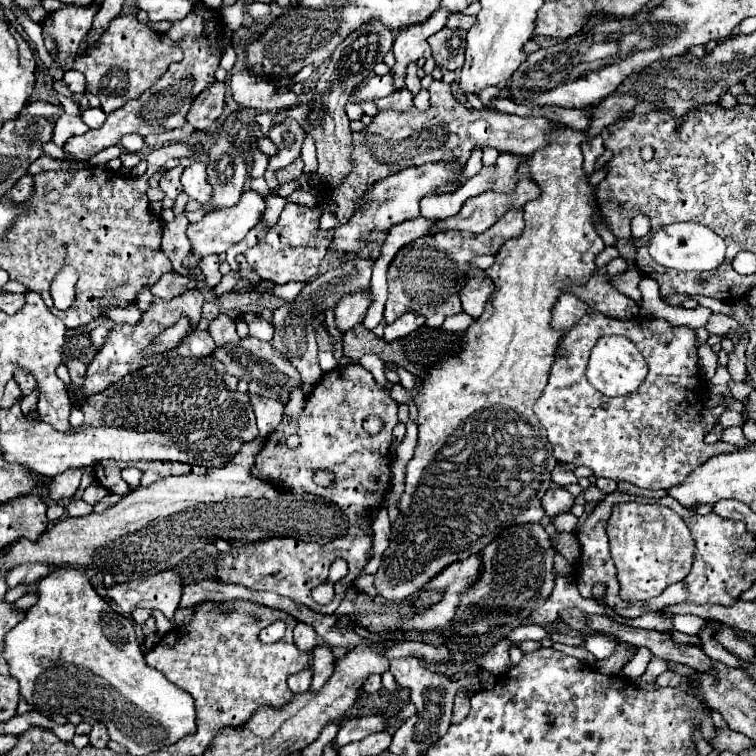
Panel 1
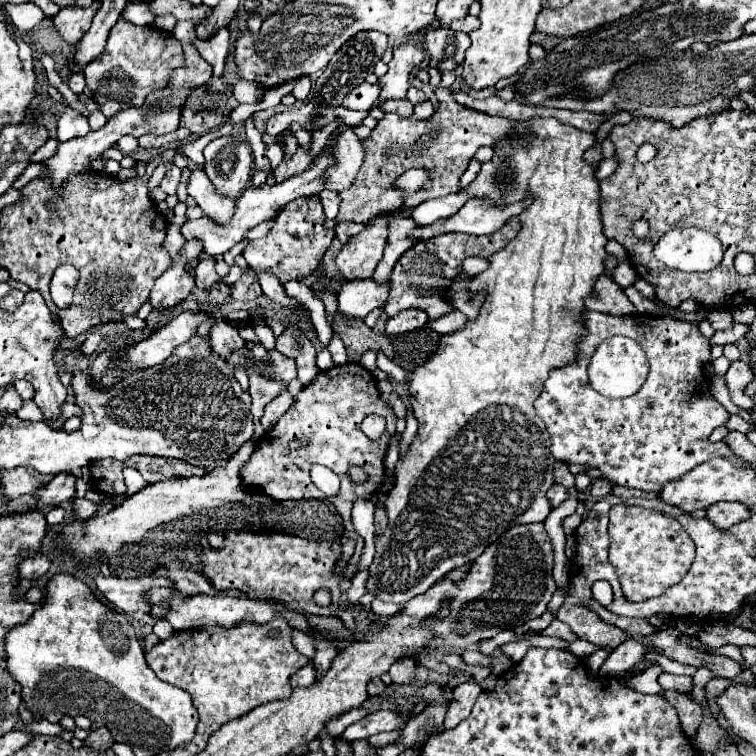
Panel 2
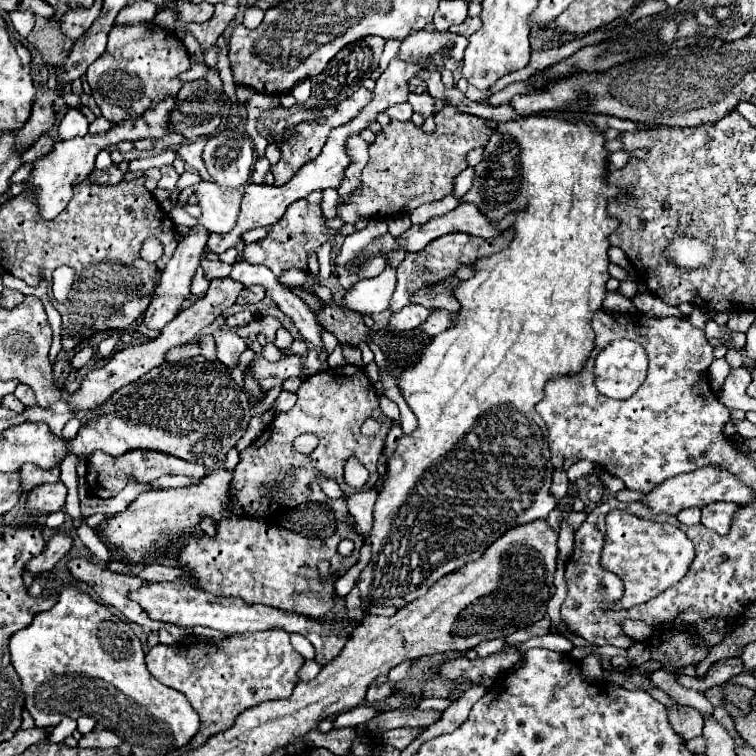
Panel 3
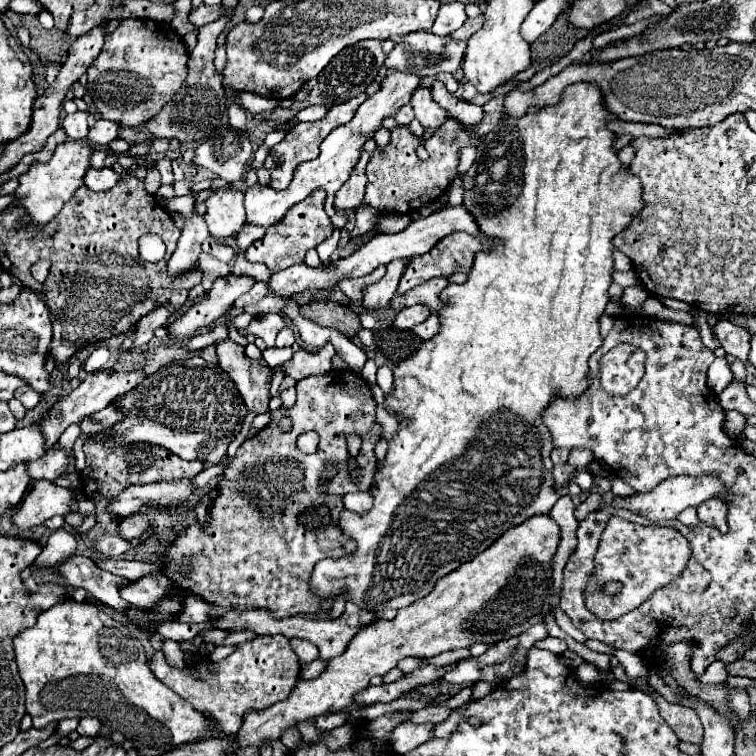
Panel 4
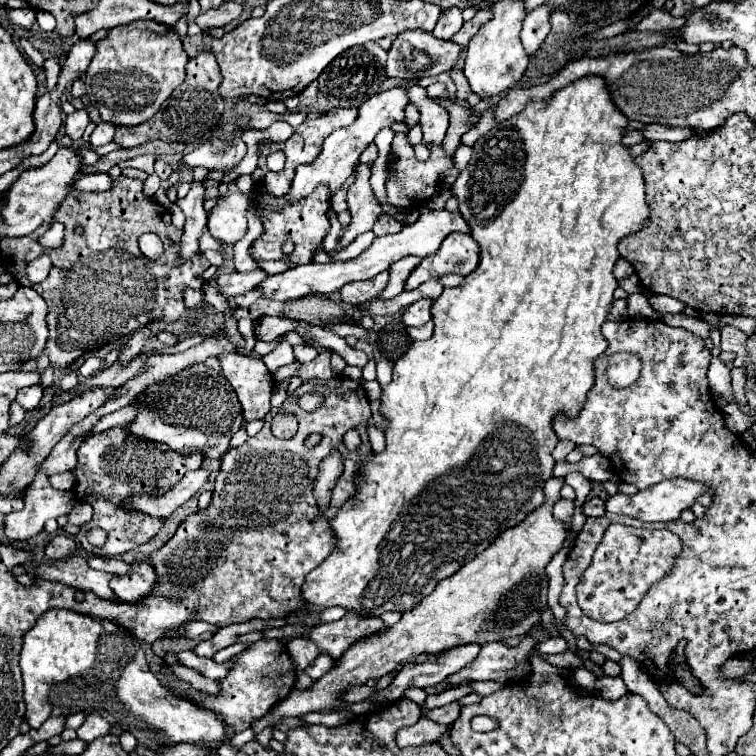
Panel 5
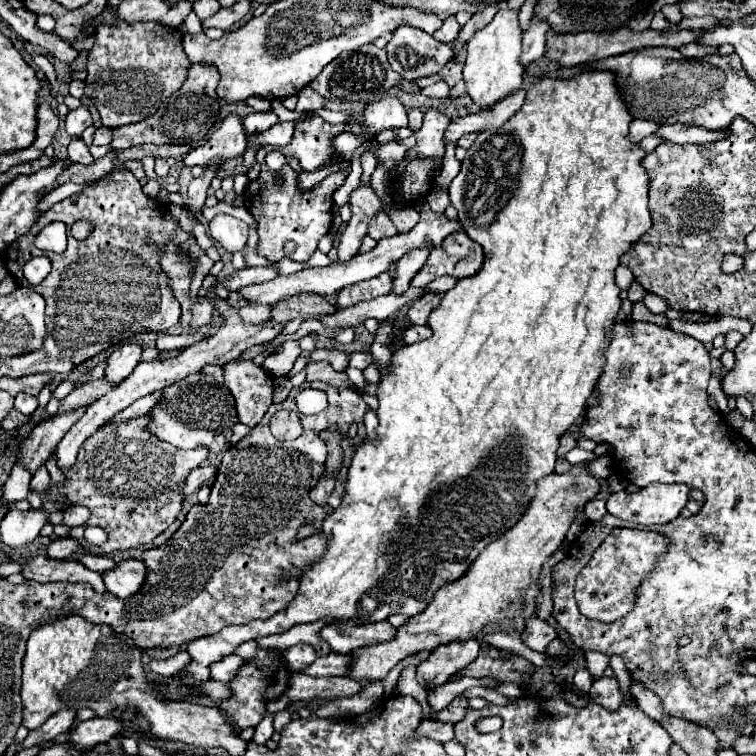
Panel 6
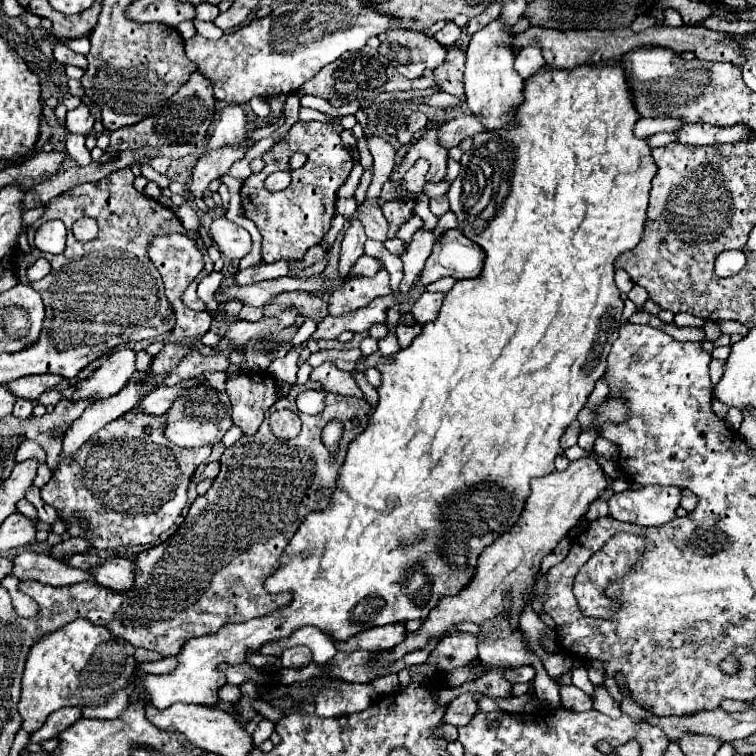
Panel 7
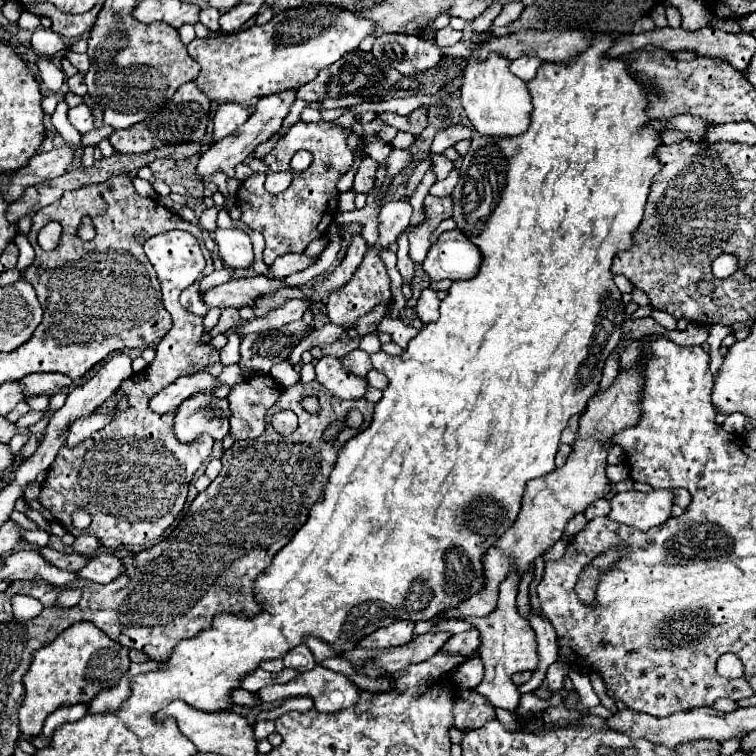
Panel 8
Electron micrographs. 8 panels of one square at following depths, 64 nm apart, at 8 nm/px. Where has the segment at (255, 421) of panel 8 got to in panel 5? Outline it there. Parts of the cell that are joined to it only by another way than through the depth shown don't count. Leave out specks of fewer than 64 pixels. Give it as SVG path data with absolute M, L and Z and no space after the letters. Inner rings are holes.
M238 352L220 356L222 374L236 390L244 420L260 420L270 410L270 394L272 394L272 374L258 358L246 358Z

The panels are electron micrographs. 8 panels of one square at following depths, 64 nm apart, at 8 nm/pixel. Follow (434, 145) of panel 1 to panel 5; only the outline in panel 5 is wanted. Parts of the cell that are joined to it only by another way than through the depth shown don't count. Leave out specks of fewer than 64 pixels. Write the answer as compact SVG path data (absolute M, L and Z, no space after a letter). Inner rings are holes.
M396 134L394 142L392 142L392 150L396 152L396 160L394 164L390 164L390 174L386 180L386 190L388 190L388 202L396 208L404 208L404 210L414 210L418 208L418 204L426 204L436 192L438 192L438 182L444 176L444 172L448 168L452 168L452 158L446 156L442 146L432 146L430 148L430 156L426 162L418 162L414 156L414 148L408 142L406 134Z

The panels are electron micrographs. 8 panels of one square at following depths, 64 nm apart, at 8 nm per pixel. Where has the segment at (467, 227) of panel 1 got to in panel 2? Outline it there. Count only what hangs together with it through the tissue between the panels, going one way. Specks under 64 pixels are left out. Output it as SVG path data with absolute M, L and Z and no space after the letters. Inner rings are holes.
M530 198L504 206L504 208L492 208L484 200L468 200L456 214L448 218L440 218L430 226L414 228L412 230L412 240L414 242L424 242L428 238L434 238L438 234L446 232L464 232L472 236L490 236L492 232L498 232L510 218L518 216L526 206L530 204Z

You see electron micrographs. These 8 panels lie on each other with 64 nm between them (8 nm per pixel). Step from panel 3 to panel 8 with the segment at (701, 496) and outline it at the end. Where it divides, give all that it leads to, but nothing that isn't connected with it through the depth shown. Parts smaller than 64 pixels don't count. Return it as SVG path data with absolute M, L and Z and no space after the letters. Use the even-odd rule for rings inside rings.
M636 490L618 492L610 500L610 504L612 504L612 510L608 514L610 520L646 532L654 526L664 524L670 518L672 492L670 490L654 490L648 494Z

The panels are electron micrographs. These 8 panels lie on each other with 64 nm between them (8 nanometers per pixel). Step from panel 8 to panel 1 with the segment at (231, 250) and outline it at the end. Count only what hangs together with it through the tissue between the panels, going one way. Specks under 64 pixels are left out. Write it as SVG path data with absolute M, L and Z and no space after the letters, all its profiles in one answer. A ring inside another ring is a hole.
M194 160L190 166L184 168L182 188L190 198L198 200L204 208L208 208L208 200L212 200L212 186L208 184L204 162Z

